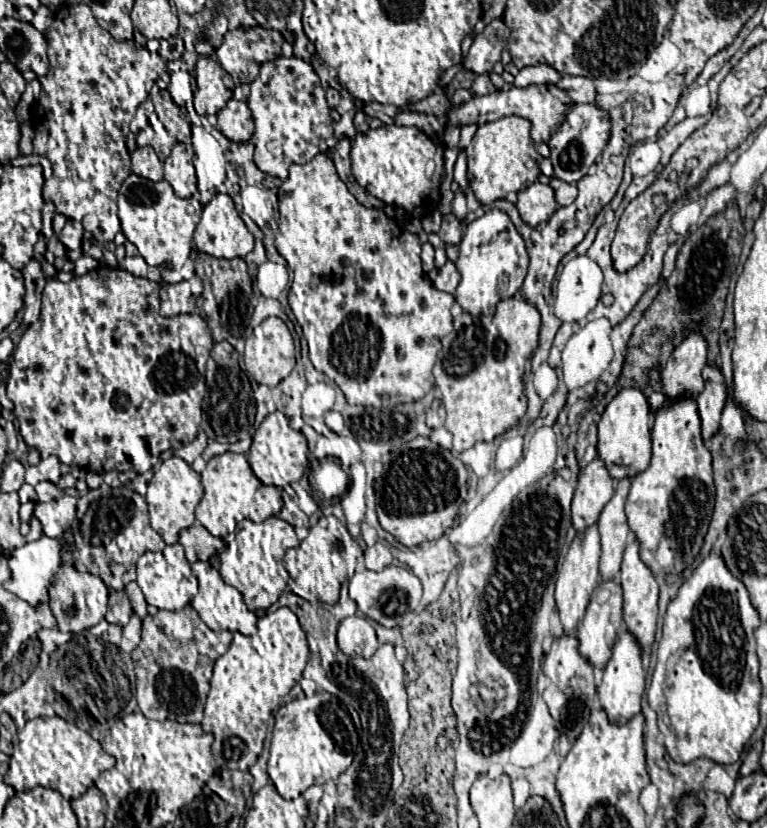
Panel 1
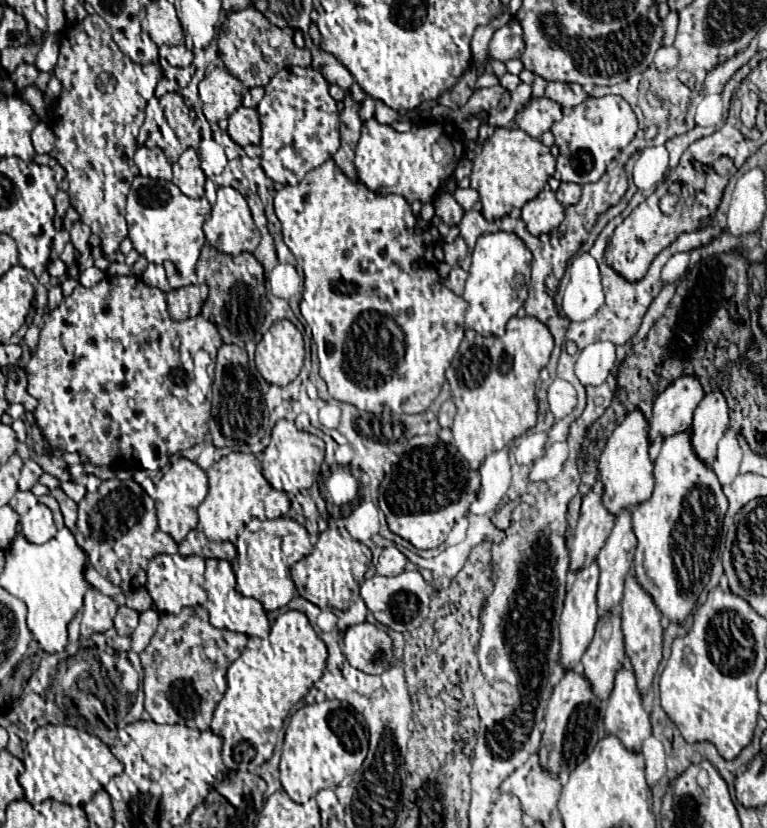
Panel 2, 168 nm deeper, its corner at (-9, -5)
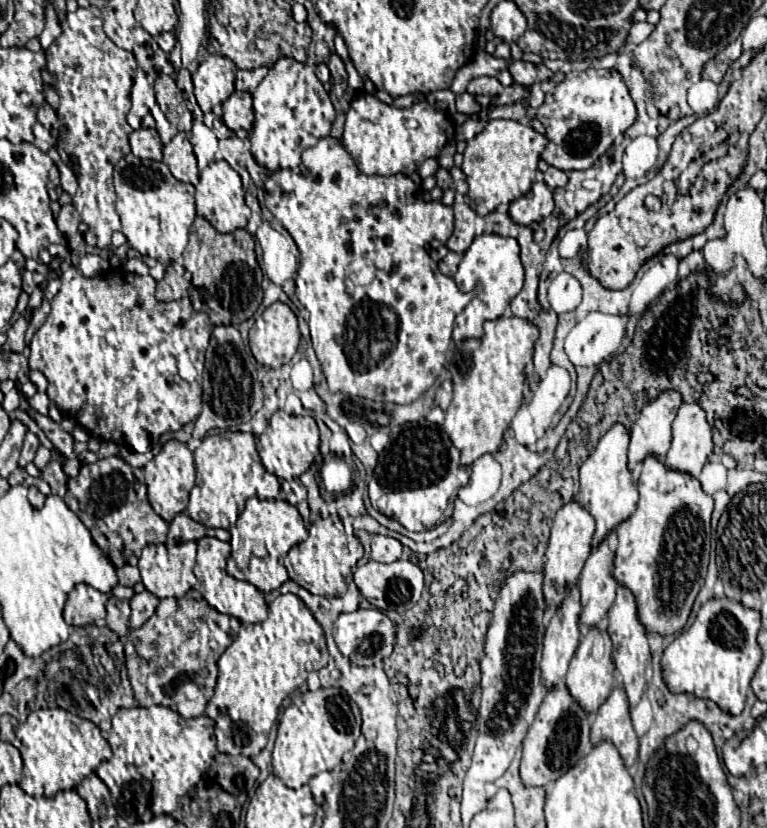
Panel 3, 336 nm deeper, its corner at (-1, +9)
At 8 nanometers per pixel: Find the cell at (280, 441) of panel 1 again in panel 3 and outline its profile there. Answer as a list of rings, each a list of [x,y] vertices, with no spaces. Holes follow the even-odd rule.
[[[282,410],[272,414],[267,429],[256,439],[258,440],[255,440],[254,436],[258,456],[260,456],[258,462],[264,466],[268,474],[274,474],[278,482],[280,479],[298,478],[300,474],[304,474],[314,462],[318,454],[318,444],[320,444],[318,426],[312,416],[290,416]]]

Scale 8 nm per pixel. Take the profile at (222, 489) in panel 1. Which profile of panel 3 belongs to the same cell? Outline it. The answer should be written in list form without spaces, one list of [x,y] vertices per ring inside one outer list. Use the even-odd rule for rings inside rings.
[[[224,432],[216,436],[206,436],[202,446],[194,452],[196,462],[196,484],[190,492],[188,516],[206,528],[230,528],[244,508],[244,502],[252,496],[256,498],[276,498],[280,492],[280,482],[274,474],[268,474],[258,462],[256,442],[252,434],[244,432]]]

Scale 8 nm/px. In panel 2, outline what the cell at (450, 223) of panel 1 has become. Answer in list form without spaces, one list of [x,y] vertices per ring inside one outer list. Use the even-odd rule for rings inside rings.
[[[448,192],[444,194],[438,194],[438,198],[434,200],[434,208],[436,208],[436,216],[440,216],[448,226],[452,224],[460,224],[462,216],[464,216],[464,210],[462,206],[456,202],[456,198]]]

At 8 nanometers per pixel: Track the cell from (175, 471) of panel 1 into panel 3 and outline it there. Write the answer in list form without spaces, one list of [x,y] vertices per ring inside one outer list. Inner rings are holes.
[[[168,440],[162,446],[160,454],[154,456],[154,460],[150,460],[144,466],[144,476],[146,476],[146,486],[148,486],[148,500],[160,518],[170,522],[170,520],[174,520],[174,516],[178,516],[186,510],[188,494],[190,494],[190,490],[194,486],[194,478],[196,478],[194,456],[186,444],[182,444],[178,440]]]

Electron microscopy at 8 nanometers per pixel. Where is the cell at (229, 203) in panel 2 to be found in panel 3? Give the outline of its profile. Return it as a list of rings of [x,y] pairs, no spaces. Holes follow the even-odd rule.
[[[212,162],[202,174],[196,186],[196,212],[200,218],[208,220],[218,232],[230,234],[238,228],[246,228],[250,220],[250,208],[244,204],[244,190],[238,172],[230,168],[228,162]]]

